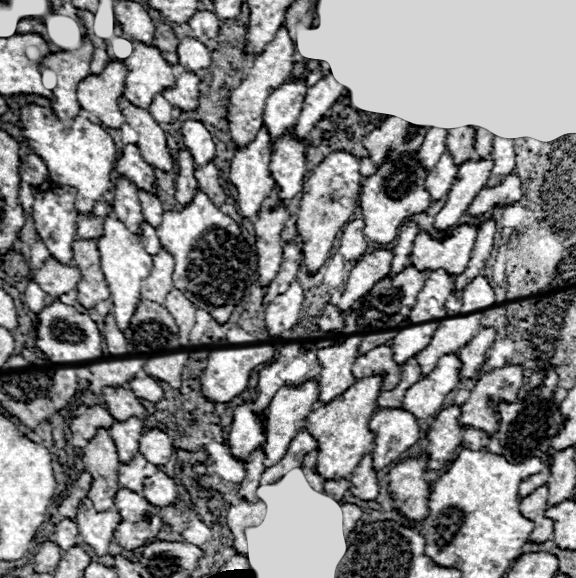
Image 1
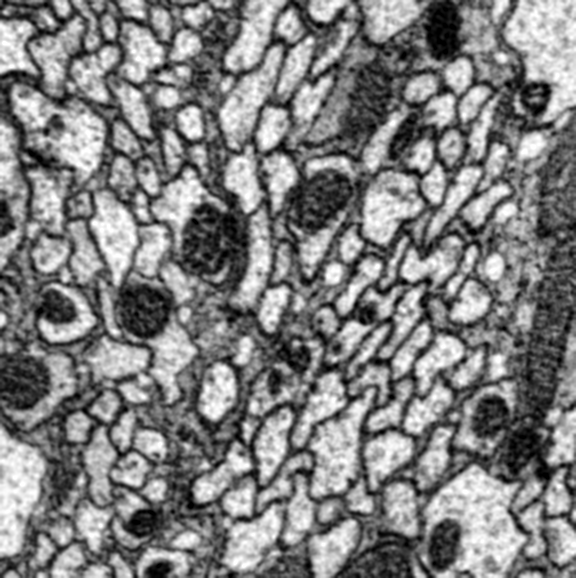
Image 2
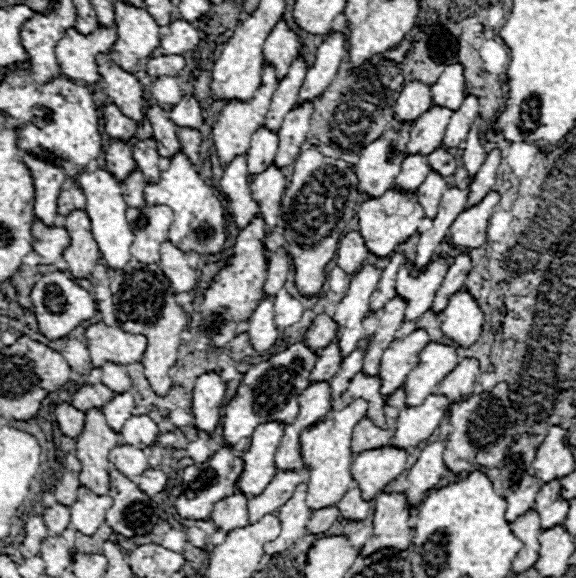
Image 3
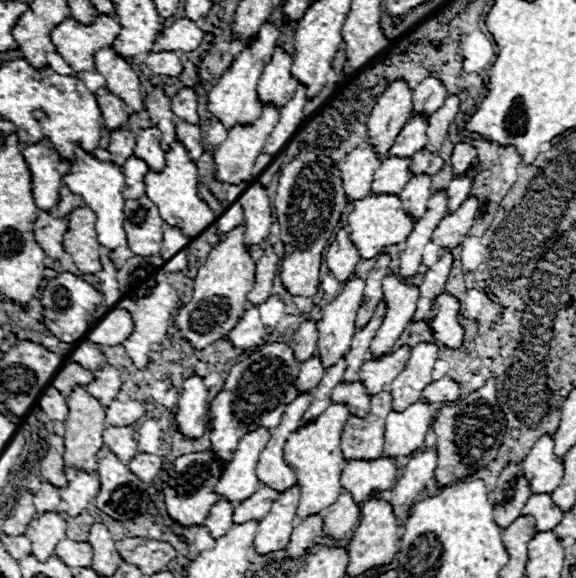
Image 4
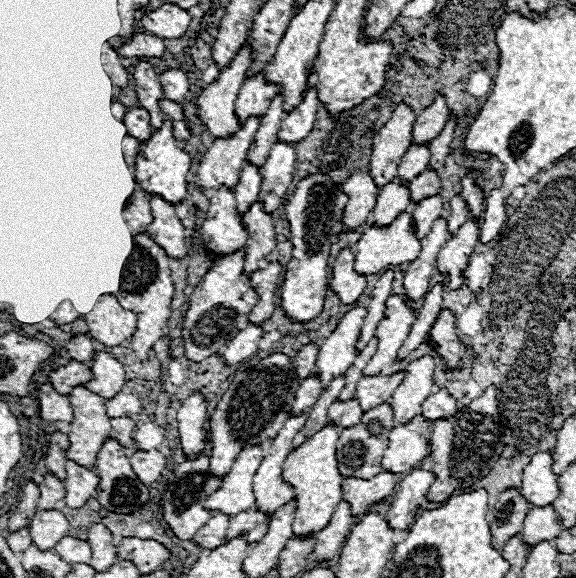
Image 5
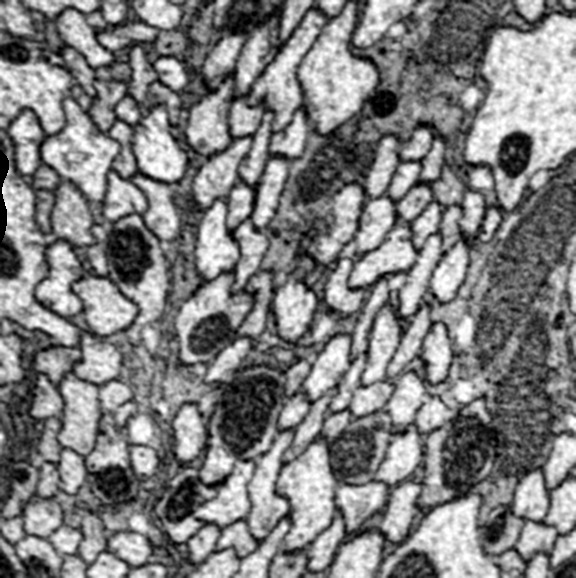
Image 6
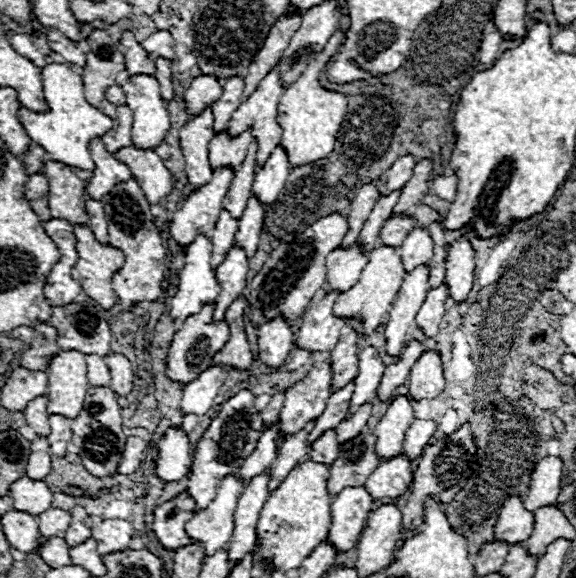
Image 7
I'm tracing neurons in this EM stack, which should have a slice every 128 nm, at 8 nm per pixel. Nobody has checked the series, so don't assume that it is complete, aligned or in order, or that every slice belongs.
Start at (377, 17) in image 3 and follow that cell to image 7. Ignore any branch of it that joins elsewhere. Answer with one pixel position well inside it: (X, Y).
(311, 117)

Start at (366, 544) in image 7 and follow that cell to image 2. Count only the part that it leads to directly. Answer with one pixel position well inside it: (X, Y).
(432, 463)

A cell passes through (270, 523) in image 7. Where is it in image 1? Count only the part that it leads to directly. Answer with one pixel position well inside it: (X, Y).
(342, 428)

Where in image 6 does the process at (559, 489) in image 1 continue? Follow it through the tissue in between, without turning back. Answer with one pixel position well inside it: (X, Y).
(535, 538)

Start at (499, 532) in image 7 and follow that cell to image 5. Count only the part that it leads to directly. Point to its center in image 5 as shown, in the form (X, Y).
(540, 487)

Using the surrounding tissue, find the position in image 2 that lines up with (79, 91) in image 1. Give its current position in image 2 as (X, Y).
(78, 86)

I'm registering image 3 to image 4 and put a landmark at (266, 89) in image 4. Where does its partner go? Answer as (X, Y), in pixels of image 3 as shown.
(257, 80)

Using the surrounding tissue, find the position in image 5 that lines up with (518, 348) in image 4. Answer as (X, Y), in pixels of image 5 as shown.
(523, 353)

